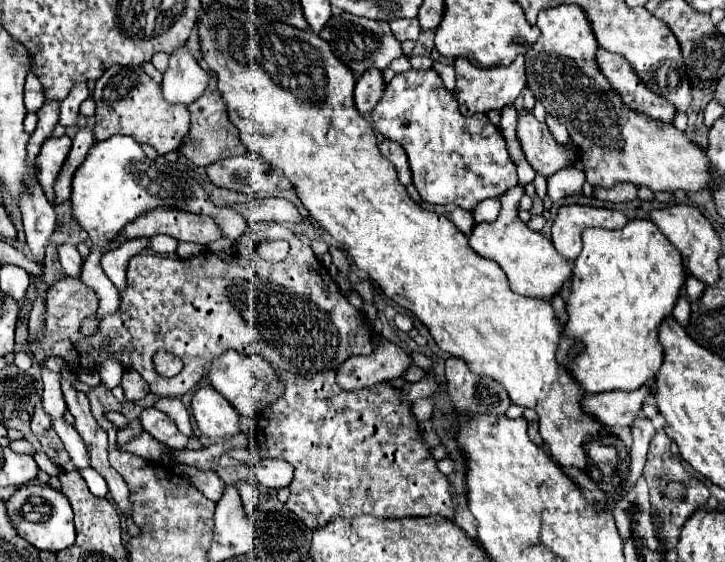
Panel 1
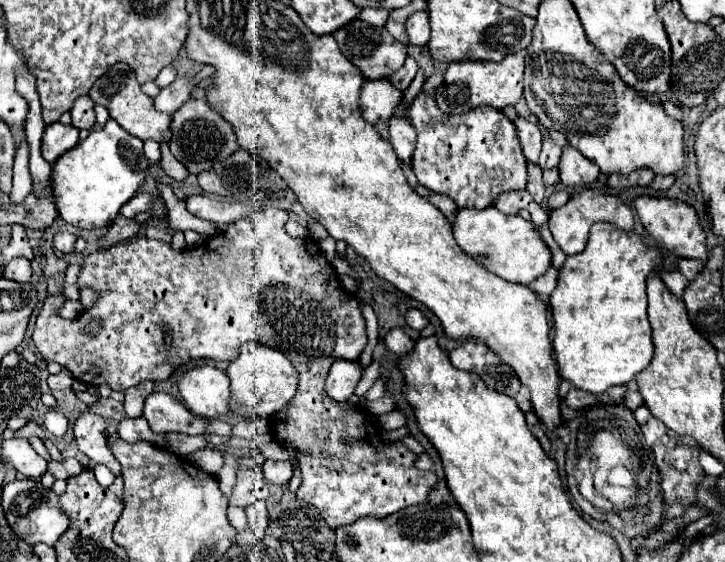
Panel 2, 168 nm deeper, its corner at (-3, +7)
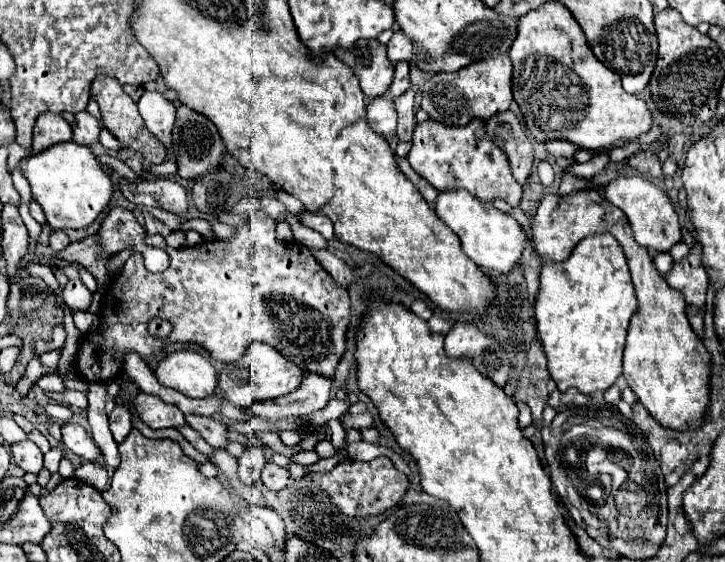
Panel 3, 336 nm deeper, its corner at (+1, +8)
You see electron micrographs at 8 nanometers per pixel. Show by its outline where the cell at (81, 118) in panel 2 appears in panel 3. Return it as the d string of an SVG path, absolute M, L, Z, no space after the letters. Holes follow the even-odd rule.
M80 111L80 113L76 113L76 117L72 121L72 131L74 131L74 141L76 143L90 147L92 143L98 141L100 125L88 111Z

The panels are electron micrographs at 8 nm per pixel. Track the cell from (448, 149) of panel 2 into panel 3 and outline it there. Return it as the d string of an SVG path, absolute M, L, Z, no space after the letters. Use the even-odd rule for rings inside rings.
M434 119L416 123L408 161L438 191L466 189L482 203L504 199L512 207L518 207L522 201L522 187L512 177L508 155L486 135L482 119L472 119L466 127L448 127L434 123Z

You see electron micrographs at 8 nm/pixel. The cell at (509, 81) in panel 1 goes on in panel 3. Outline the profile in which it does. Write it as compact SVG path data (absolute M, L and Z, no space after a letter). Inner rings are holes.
M500 55L484 63L472 63L472 67L464 67L464 71L436 73L432 79L424 83L424 95L422 95L422 109L430 115L430 119L458 127L468 125L468 115L490 119L492 115L506 111L510 103L512 103L510 55Z

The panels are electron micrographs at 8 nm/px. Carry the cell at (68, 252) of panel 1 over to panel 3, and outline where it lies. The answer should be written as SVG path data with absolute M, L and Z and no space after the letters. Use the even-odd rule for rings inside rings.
M54 231L52 235L50 235L50 247L54 249L54 251L62 251L62 249L66 249L70 245L70 239L68 239L68 235L64 233L64 231Z

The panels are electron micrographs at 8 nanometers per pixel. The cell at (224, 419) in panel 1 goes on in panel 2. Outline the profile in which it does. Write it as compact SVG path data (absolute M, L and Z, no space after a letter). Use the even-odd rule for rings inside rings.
M204 364L182 372L178 378L178 390L186 408L202 418L222 418L230 410L230 380L216 366Z

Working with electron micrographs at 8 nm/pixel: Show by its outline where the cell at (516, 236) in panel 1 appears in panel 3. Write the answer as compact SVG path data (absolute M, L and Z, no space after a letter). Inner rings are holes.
M442 191L436 199L436 215L460 237L464 253L480 269L506 275L520 265L520 259L528 245L528 235L512 215L498 211L490 203L472 199L468 191Z

